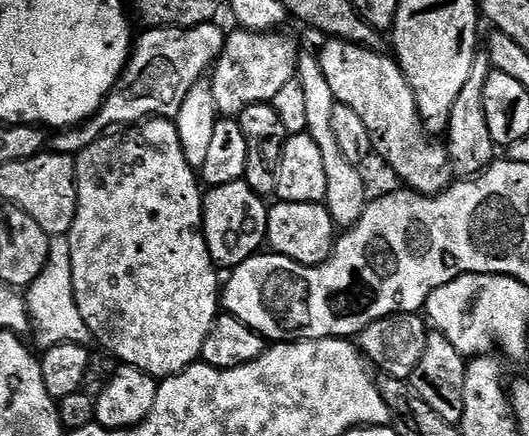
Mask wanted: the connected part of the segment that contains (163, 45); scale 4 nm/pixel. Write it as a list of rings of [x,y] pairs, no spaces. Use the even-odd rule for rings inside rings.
[[[214,21],[199,26],[165,26],[144,29],[144,34],[134,39],[131,56],[115,86],[98,106],[91,117],[78,125],[58,131],[50,139],[49,146],[54,153],[77,156],[93,140],[121,126],[144,122],[146,118],[174,119],[179,114],[189,88],[204,81],[205,75],[214,67],[219,53],[223,51],[225,30],[215,26]]]

